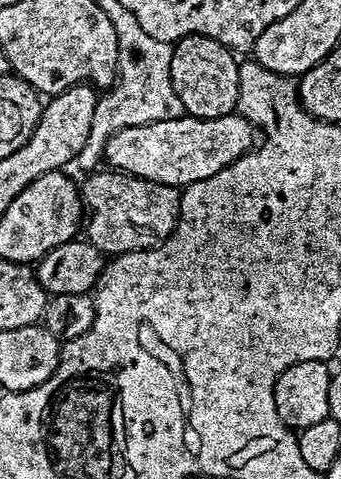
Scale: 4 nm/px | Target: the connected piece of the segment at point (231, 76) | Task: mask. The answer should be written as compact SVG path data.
M190 34L175 43L172 60L173 88L180 97L183 111L189 116L202 119L223 118L237 109L239 100L239 61L235 53L211 37Z

